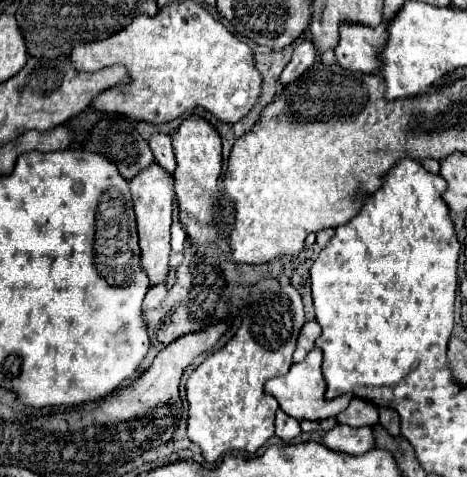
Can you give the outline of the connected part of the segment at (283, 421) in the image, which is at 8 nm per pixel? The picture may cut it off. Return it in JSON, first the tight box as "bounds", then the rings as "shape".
{"bounds":[275,410,301,442],"shape":[[[281,410],[277,412],[275,426],[277,426],[275,434],[277,434],[281,440],[285,440],[285,442],[289,442],[289,440],[293,440],[295,436],[299,436],[299,434],[301,434],[299,420],[297,420],[297,418],[291,418],[291,416],[287,416],[287,414],[285,414],[285,412],[281,412]]]}

